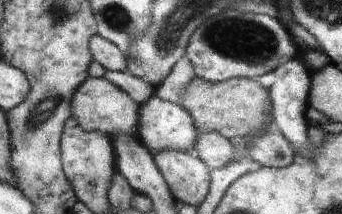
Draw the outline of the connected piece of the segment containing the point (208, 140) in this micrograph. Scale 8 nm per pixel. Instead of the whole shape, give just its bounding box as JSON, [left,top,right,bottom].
[186,132,233,171]

